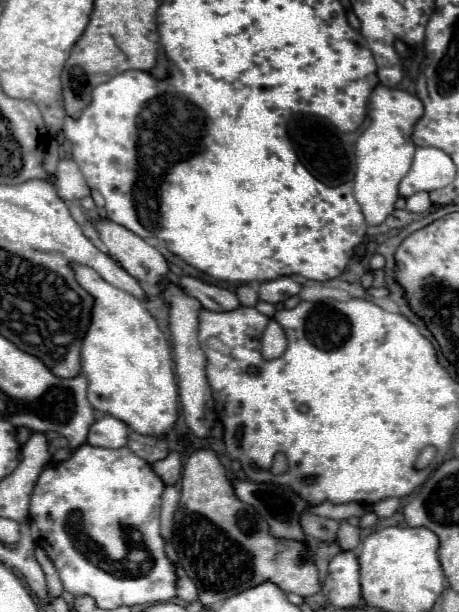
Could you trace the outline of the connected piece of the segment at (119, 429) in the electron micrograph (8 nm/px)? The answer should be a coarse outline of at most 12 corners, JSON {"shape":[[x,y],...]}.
{"shape":[[114,416],[96,420],[86,444],[122,448],[128,426]]}

